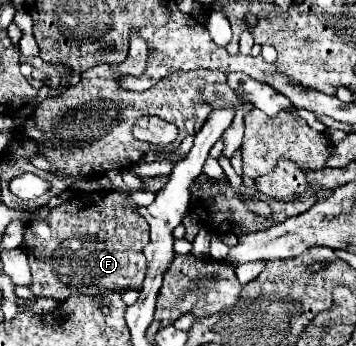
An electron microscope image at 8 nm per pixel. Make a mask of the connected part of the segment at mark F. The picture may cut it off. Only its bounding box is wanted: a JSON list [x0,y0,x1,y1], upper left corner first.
[20,190,148,300]

